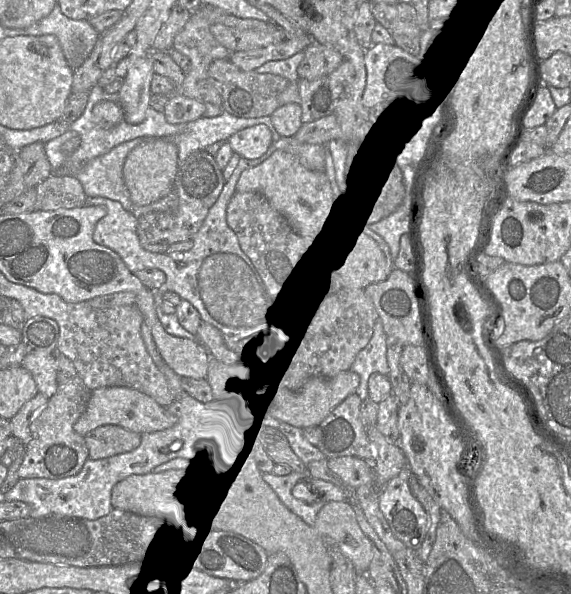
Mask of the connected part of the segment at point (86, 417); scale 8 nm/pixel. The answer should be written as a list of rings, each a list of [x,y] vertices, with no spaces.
[[[103,387],[92,390],[86,410],[74,425],[74,430],[85,436],[103,425],[118,425],[138,433],[148,433],[173,427],[178,418],[159,405],[153,398],[136,389],[127,387]]]

